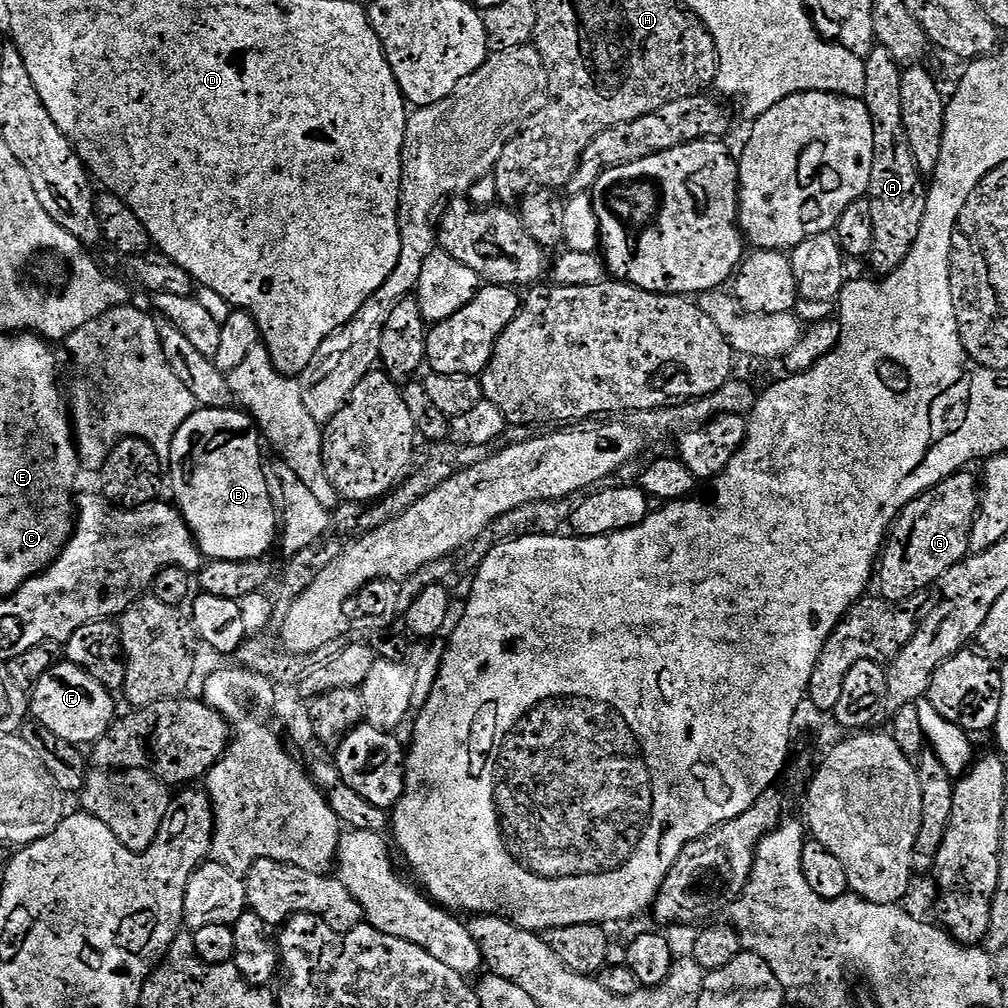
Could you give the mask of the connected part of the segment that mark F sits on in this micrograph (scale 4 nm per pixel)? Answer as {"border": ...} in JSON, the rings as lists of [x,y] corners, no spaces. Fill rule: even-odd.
{"border":[[[69,662],[57,663],[30,689],[30,716],[45,728],[49,737],[73,746],[95,745],[117,719],[113,693],[88,672]]]}

